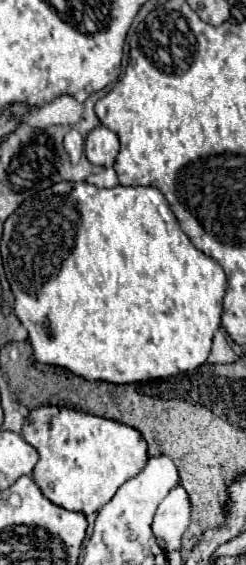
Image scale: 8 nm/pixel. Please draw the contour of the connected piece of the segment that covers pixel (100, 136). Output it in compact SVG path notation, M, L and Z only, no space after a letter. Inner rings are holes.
M95 127L85 139L85 155L93 165L113 167L119 153L119 137L107 127Z

